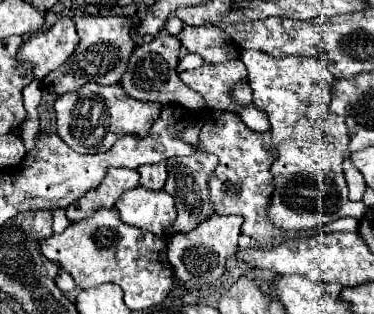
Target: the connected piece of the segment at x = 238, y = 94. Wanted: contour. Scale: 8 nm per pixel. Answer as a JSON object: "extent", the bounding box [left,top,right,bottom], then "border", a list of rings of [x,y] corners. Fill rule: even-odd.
{"extent":[231,81,252,105],"border":[[[248,81],[236,84],[231,92],[232,99],[240,104],[245,105],[252,102],[252,89]]]}

